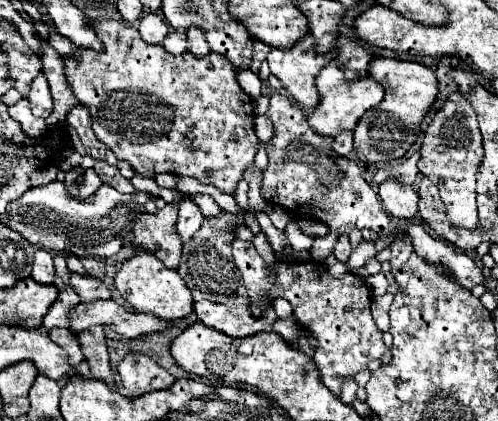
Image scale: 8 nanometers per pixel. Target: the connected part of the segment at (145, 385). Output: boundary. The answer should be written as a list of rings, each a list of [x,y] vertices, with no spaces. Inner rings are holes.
[[[141,353],[127,355],[119,363],[117,371],[121,375],[125,389],[131,391],[131,395],[135,397],[155,391],[155,389],[167,389],[175,383],[175,377],[167,369],[159,367],[153,359]]]

